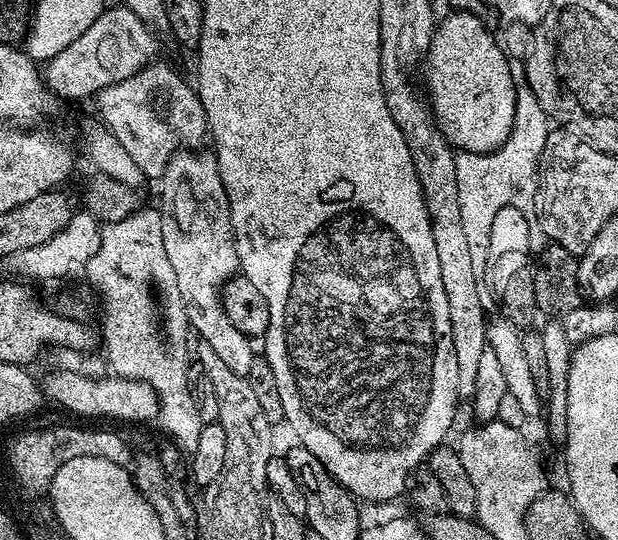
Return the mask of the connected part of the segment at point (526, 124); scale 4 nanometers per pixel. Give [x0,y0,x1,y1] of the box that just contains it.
[455,89,551,239]

